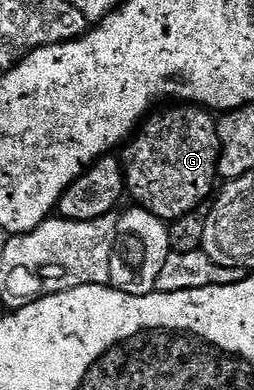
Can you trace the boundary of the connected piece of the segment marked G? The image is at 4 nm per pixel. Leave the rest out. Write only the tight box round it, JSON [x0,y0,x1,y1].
[124,105,222,221]

